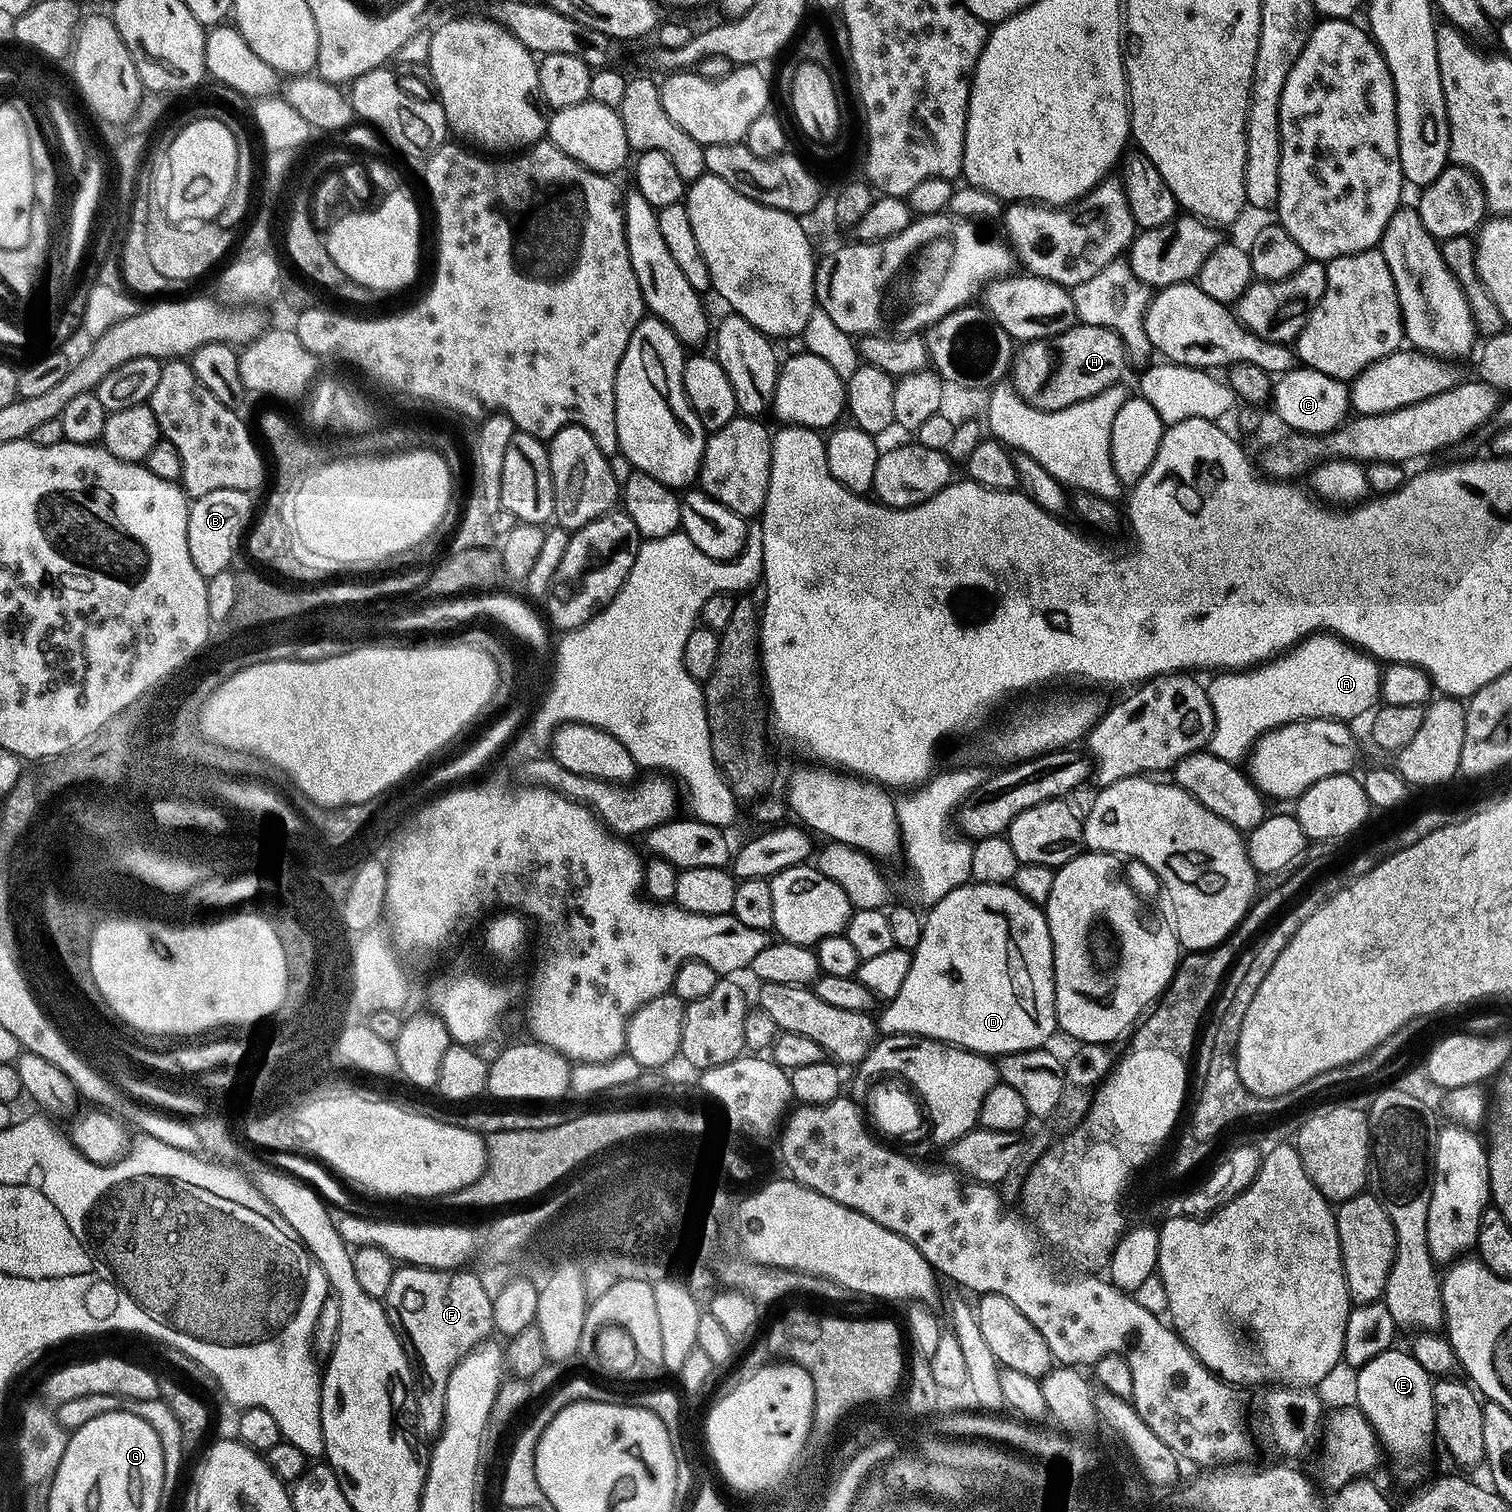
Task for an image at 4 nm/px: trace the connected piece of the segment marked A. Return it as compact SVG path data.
M1309 634L1279 656L1251 670L1228 670L1228 680L1219 680L1217 675L1213 675L1207 685L1212 688L1212 698L1206 702L1210 709L1207 747L1212 755L1236 762L1240 755L1243 757L1251 749L1263 732L1272 728L1295 720L1352 722L1355 716L1362 715L1364 711L1367 713L1382 692L1382 668L1368 653L1353 648L1335 634Z

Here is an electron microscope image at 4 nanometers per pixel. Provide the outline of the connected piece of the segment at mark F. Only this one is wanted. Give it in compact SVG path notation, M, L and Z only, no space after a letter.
M400 1266L390 1278L390 1290L382 1298L389 1322L395 1327L411 1364L418 1387L414 1415L424 1432L439 1433L444 1422L448 1375L460 1360L493 1335L493 1293L468 1270L441 1270Z

